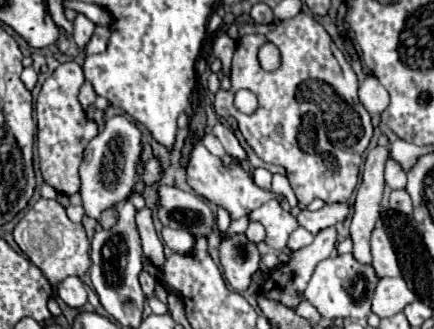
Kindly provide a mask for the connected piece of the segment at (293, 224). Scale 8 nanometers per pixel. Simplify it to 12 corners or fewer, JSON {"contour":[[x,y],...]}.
{"contour":[[270,200],[250,212],[264,224],[266,244],[284,250],[296,218]]}

